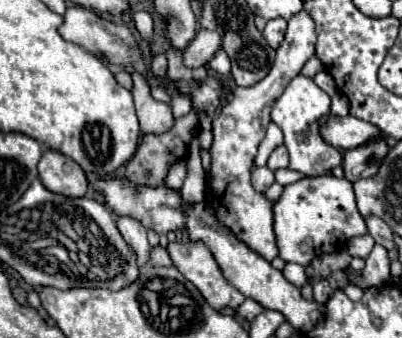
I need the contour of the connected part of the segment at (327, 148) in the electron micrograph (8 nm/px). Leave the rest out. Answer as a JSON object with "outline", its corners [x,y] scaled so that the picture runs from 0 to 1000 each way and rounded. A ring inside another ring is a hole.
{"outline":[[[739,222],[724,234],[724,246],[709,257],[704,281],[684,299],[674,328],[674,358],[699,376],[706,399],[706,429],[719,447],[719,500],[744,506],[769,524],[803,518],[808,500],[843,494],[853,476],[853,459],[838,435],[818,429],[799,405],[799,376],[823,346],[823,293],[818,281],[784,251],[774,228]]]}

